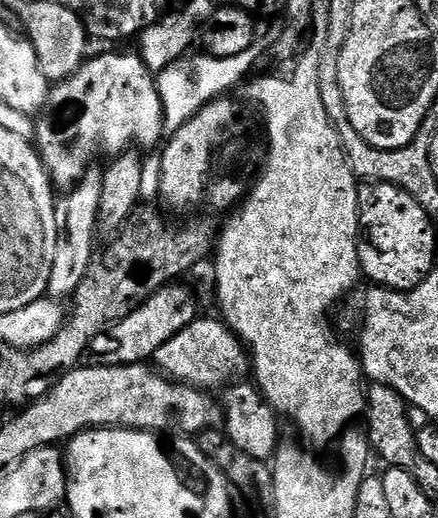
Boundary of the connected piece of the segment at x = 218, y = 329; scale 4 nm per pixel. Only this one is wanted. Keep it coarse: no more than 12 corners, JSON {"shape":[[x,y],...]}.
{"shape":[[202,316],[151,361],[162,377],[213,391],[244,378],[246,346]]}

